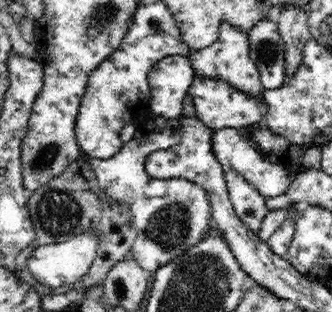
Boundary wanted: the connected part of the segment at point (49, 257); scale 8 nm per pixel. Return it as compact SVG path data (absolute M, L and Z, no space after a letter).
M91 230L72 237L66 242L37 246L32 251L31 257L26 260L27 267L35 279L39 283L47 285L47 287L58 288L71 285L71 283L79 281L89 271L100 240L101 234L98 231Z

